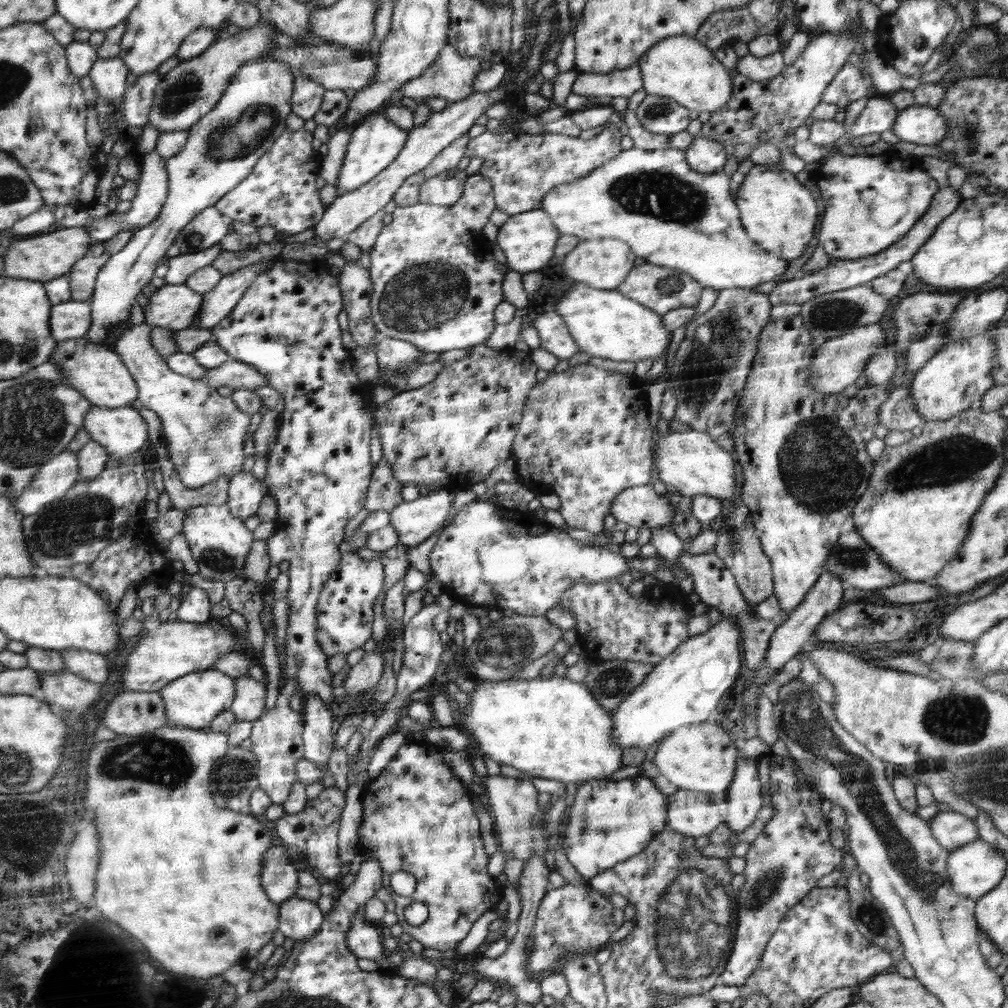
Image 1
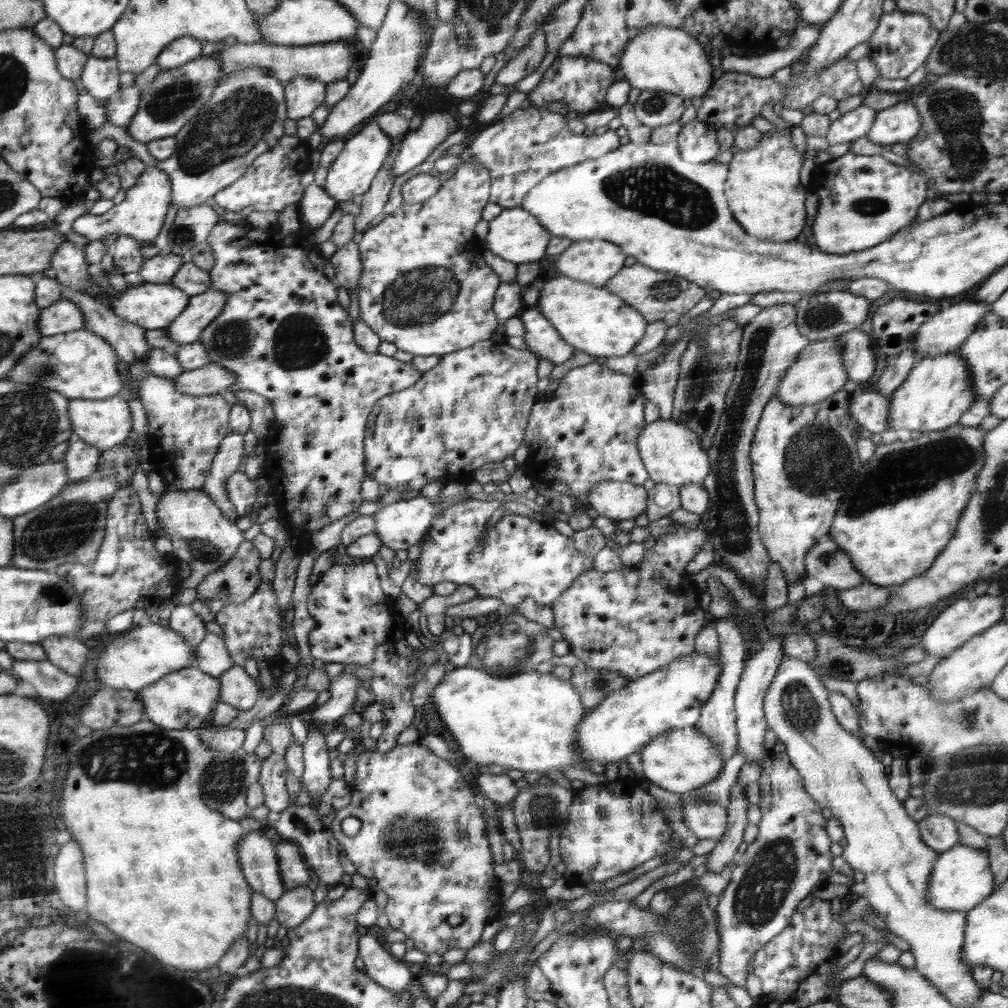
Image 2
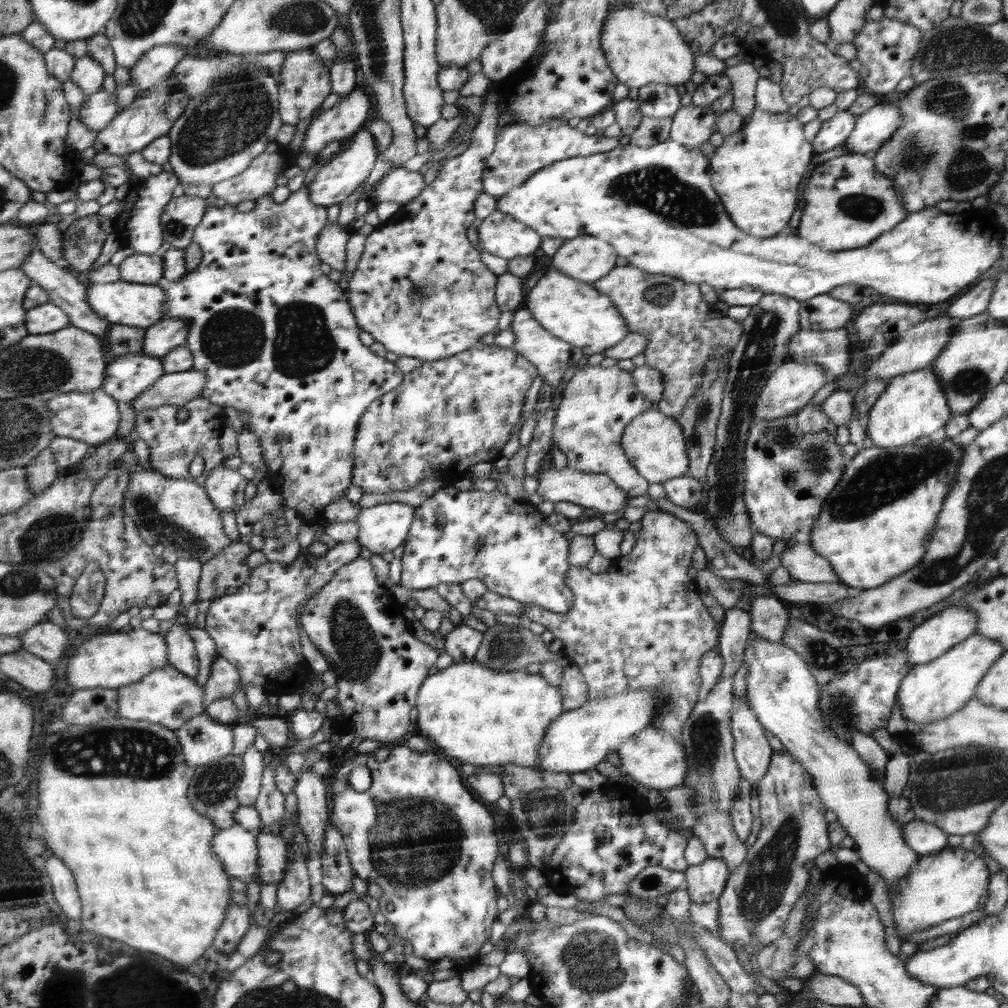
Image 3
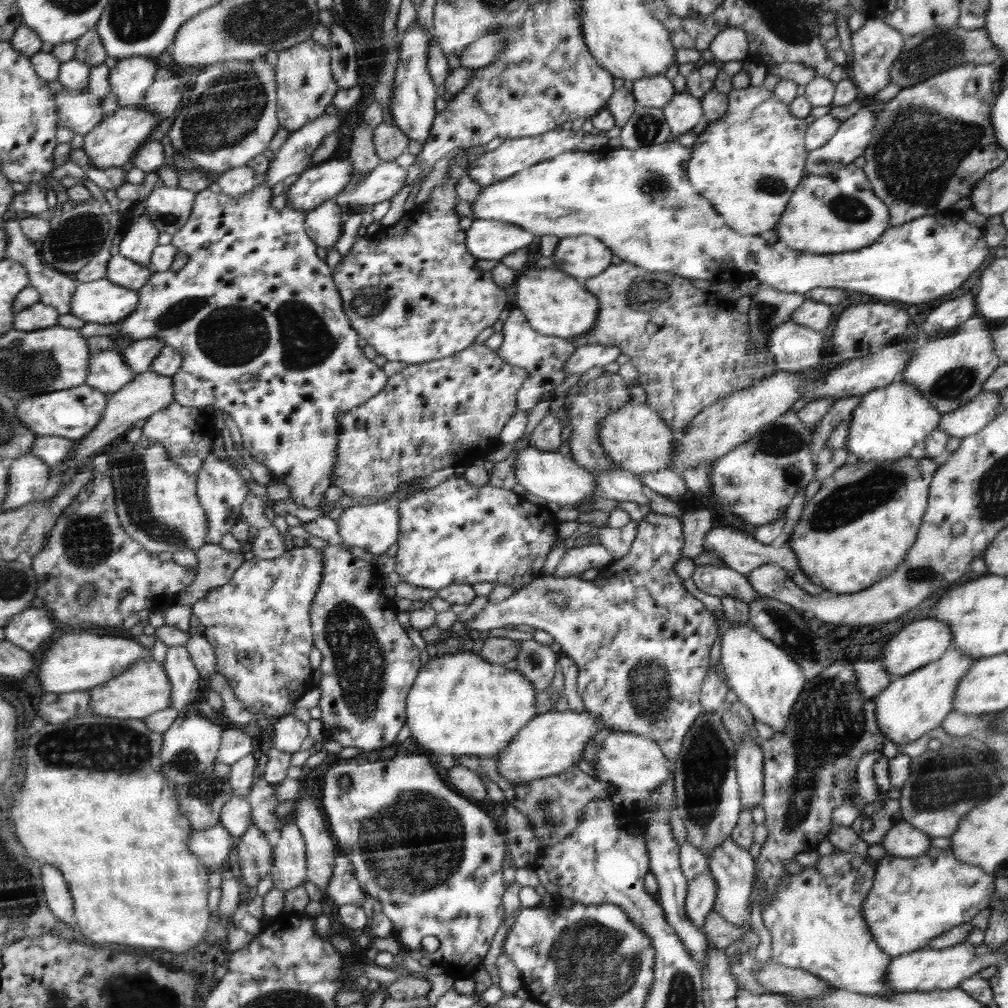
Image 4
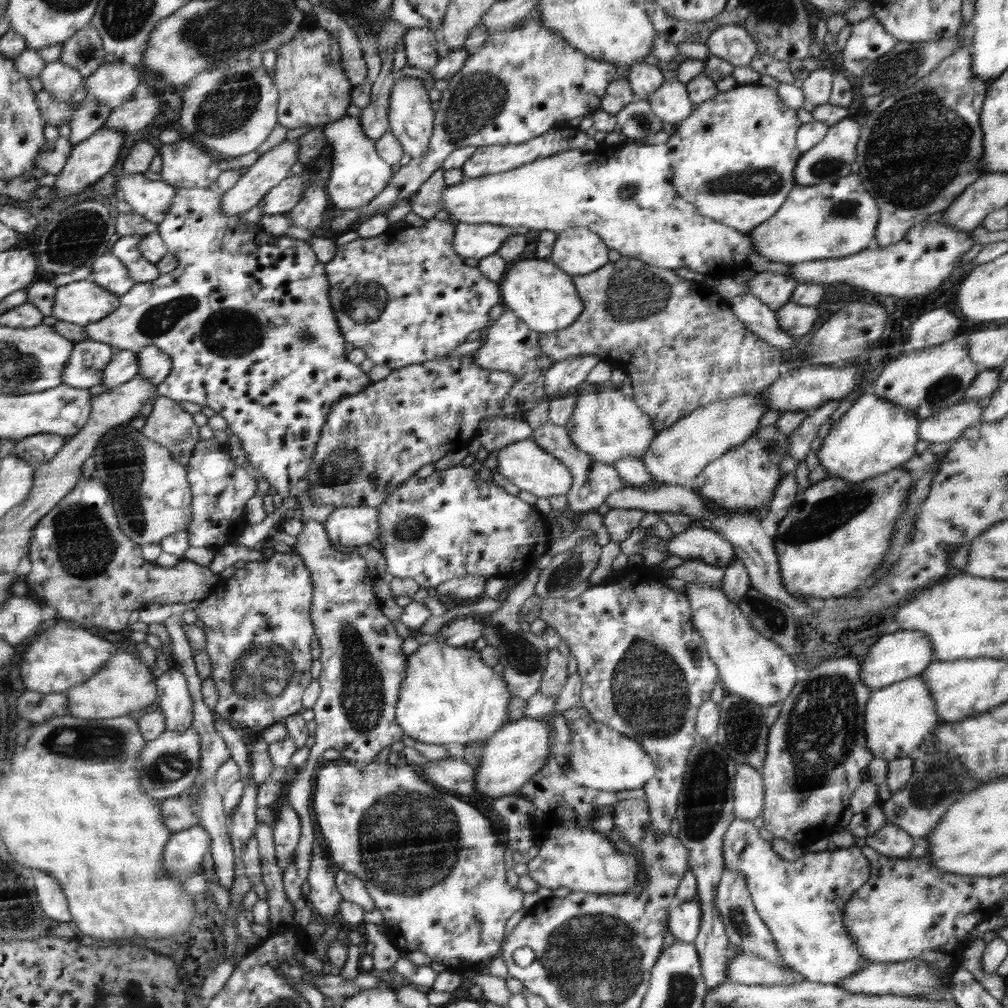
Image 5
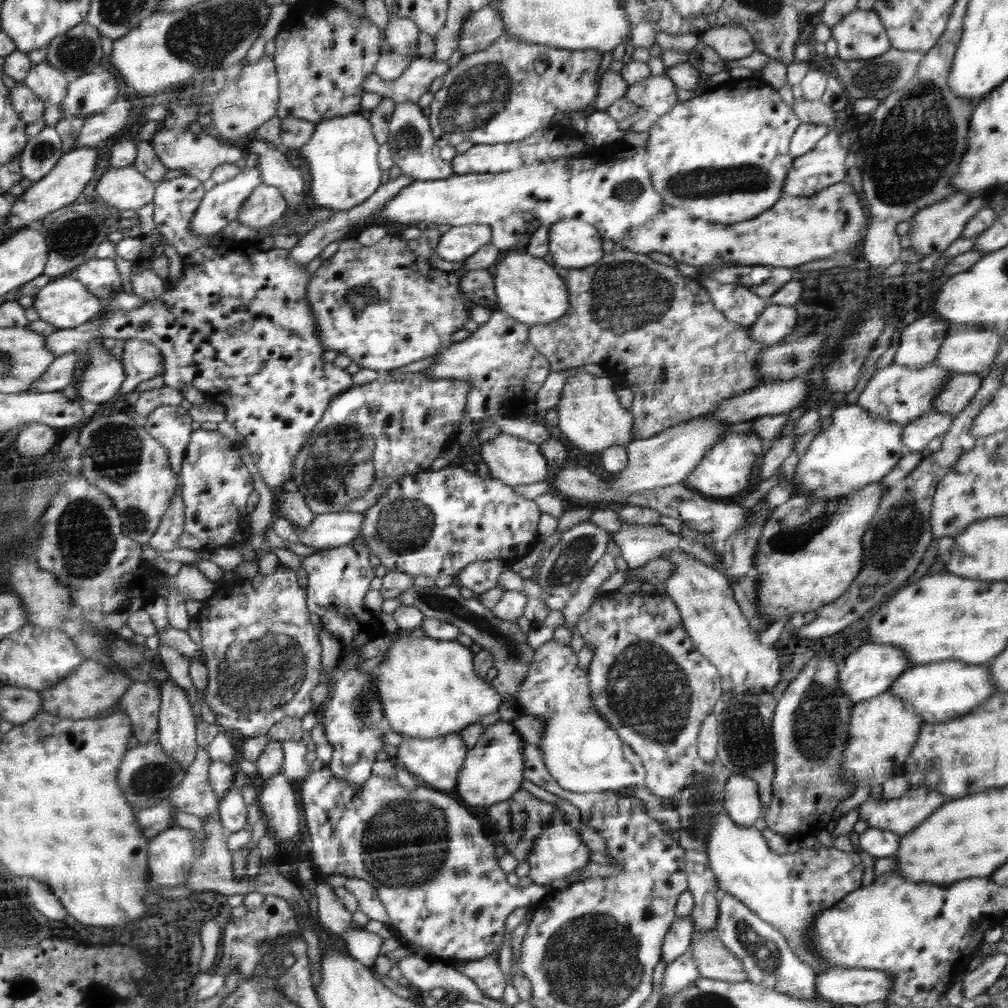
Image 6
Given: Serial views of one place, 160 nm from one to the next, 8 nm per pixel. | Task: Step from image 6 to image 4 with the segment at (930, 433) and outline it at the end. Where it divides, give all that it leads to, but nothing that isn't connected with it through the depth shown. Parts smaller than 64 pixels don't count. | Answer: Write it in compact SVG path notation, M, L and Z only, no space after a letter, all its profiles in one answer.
M982 391L970 402L959 409L944 413L937 428L952 438L960 438L976 434L982 430L1001 410L1001 391Z

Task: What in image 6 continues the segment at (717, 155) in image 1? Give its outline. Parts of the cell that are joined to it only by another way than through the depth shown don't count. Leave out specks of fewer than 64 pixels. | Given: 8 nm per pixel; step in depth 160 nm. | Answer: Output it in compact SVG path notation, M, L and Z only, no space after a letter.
M665 75L650 76L640 84L629 85L625 97L646 112L655 112L656 116L671 111L678 102L676 85Z

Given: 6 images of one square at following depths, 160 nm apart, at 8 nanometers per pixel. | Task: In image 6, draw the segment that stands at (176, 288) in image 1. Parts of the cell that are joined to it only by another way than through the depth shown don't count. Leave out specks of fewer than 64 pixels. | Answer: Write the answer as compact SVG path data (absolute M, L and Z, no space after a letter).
M73 275L54 278L49 284L35 292L33 307L38 316L60 329L75 328L94 318L103 308L103 299L92 294L90 290L75 279Z

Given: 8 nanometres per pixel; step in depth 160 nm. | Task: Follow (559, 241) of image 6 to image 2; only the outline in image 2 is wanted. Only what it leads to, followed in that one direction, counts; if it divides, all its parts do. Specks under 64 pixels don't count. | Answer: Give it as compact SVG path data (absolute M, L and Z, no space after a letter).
M579 239L558 256L556 268L563 276L605 288L624 268L627 253L614 242Z

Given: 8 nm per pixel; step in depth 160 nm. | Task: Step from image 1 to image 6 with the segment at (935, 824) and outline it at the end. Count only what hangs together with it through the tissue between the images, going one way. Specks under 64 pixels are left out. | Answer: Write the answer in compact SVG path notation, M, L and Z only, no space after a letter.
M868 827L862 834L854 838L861 850L865 850L875 859L893 856L900 844L900 834L891 830Z

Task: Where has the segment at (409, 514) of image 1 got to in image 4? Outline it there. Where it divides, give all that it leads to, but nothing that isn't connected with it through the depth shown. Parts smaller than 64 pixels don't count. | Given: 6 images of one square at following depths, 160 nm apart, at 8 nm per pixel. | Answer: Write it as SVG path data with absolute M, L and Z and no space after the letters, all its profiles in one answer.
M397 491L396 494L392 495L392 498L387 499L385 502L380 502L378 504L372 504L372 505L367 505L367 506L352 506L351 508L346 508L344 512L342 512L342 515L338 520L336 520L336 523L338 523L338 532L337 532L337 541L340 541L344 543L344 546L349 546L349 547L358 547L358 548L363 548L369 553L372 553L372 555L384 555L387 550L394 545L396 542L399 541L399 527L400 527L400 504L399 500L397 498L397 495L400 491Z

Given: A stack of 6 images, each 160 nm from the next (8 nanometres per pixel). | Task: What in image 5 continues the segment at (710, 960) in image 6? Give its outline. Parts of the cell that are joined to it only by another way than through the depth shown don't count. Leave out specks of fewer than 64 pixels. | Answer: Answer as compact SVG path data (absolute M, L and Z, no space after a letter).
M743 952L726 968L728 981L744 985L792 986L806 978L798 971L782 971L780 967L768 963L763 957L752 952Z

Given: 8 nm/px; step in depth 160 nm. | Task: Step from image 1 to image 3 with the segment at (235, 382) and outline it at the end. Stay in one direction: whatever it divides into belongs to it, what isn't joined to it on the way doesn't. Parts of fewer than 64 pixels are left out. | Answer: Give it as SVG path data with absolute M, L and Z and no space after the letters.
M199 370L164 373L152 383L152 386L136 396L131 402L131 407L137 414L159 406L184 405L201 396L206 384L207 376Z

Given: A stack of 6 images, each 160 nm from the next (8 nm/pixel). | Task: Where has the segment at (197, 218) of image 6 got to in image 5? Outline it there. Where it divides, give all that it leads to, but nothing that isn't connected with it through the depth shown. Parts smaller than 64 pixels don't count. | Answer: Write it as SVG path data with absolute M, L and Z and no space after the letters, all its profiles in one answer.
M300 138L292 142L282 142L279 146L272 148L270 151L261 154L258 160L243 171L242 178L236 182L231 189L223 191L222 209L226 216L235 216L247 212L259 204L260 200L270 192L271 188L278 185L290 175L291 166L298 161L300 151Z

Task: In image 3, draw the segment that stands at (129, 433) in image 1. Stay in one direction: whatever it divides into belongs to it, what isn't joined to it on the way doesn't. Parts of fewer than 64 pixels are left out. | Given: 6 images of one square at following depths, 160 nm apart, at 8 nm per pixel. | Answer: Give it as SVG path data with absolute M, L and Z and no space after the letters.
M101 388L90 392L74 391L59 394L58 397L47 401L47 405L50 410L51 429L55 431L56 437L70 437L89 446L110 440L120 424L120 412L116 400Z

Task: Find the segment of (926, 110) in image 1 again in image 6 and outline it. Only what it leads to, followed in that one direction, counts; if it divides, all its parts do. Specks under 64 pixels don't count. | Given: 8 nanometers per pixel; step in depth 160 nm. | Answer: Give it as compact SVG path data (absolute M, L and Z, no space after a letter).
M832 127L808 153L793 160L783 182L783 196L813 196L817 192L844 180L847 175L846 155L850 150L842 146L842 133L837 133Z

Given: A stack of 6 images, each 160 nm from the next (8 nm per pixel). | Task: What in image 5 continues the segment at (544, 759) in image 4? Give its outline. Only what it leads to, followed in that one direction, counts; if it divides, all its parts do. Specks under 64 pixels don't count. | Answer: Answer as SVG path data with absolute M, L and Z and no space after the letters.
M522 717L516 722L504 724L485 742L486 745L482 749L482 762L474 773L476 794L497 799L512 795L522 784L527 784L532 774L539 772L550 760L548 740L551 737L554 739L553 733L554 730L548 731L544 721L538 718Z

